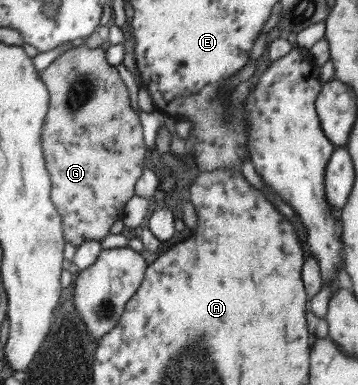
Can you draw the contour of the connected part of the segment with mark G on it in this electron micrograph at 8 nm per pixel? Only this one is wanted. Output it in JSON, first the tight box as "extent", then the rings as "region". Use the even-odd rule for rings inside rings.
{"extent":[40,44,147,247],"region":[[[84,44],[73,46],[58,56],[48,67],[45,67],[40,76],[48,85],[50,100],[53,102],[53,108],[49,110],[49,124],[45,124],[45,156],[49,156],[49,172],[53,172],[53,190],[52,199],[56,202],[57,209],[60,210],[64,223],[64,239],[72,243],[75,247],[87,242],[88,240],[103,240],[105,236],[111,234],[109,228],[122,220],[126,214],[128,203],[135,196],[135,185],[141,178],[143,169],[146,167],[145,158],[147,158],[147,144],[143,138],[143,126],[141,126],[140,113],[136,113],[131,106],[131,92],[121,80],[121,74],[115,66],[108,61],[106,45],[89,48]]]}

